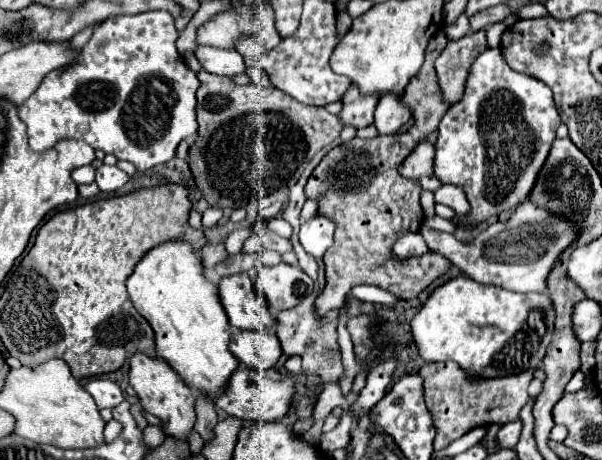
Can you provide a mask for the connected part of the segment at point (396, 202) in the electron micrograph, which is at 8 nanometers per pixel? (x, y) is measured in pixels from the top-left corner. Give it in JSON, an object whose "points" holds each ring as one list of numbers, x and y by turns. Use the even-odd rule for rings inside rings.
{"points":[[439,31,431,43,427,43,427,59,419,69,419,75,411,79,401,101,413,109,415,125,407,133,379,135,373,139,353,137,347,143,333,147,321,163,313,169,305,197,315,199,319,213,335,221,335,243,327,249,325,261,326,285,323,293,317,297,315,307,319,315,325,315,329,309,339,309,355,285,377,285,395,293,399,299,415,299,425,287,439,279,447,269,449,261,441,255,423,255,411,261,393,263,391,245,405,233,419,231,423,223,423,209,419,205,421,185,417,179,403,179,397,171,401,161,415,149,425,135,433,133,451,105,439,97,439,81,435,73,435,59,439,57,443,45,447,43,445,31]]}

